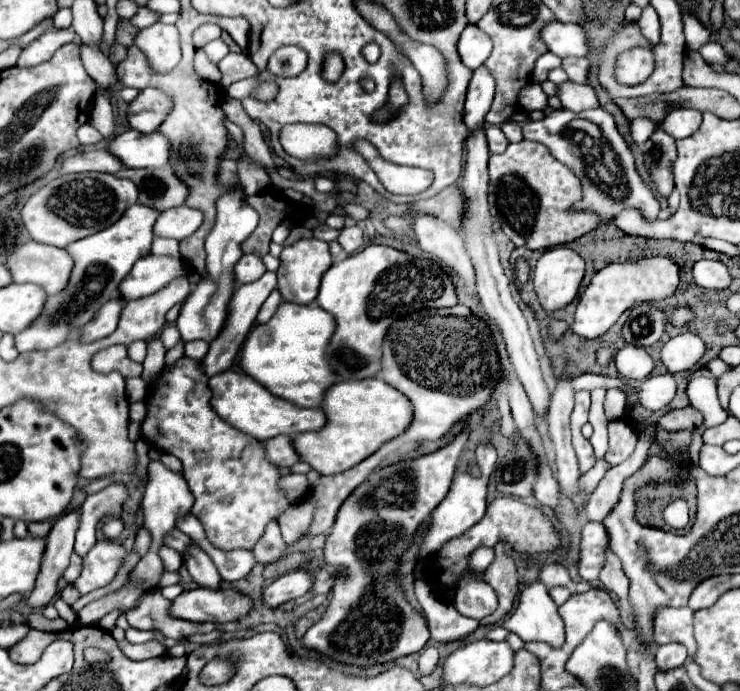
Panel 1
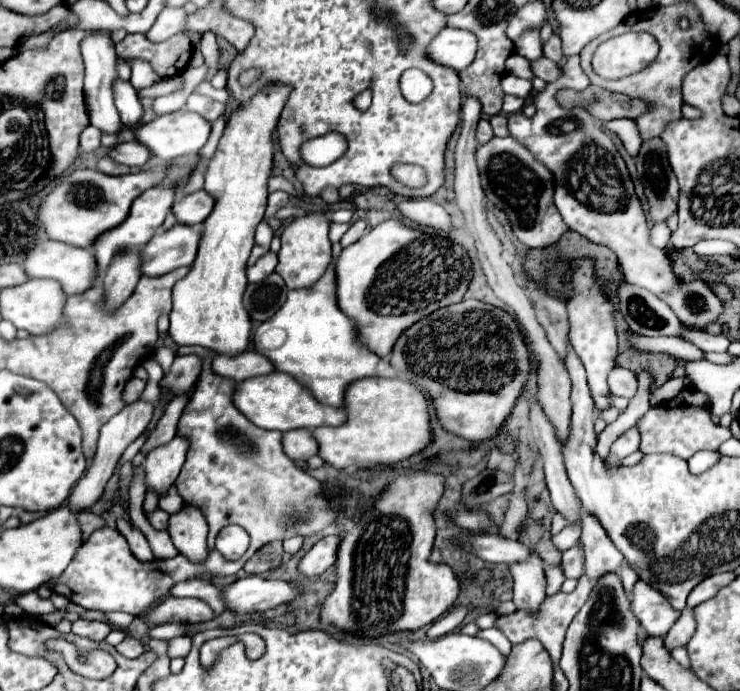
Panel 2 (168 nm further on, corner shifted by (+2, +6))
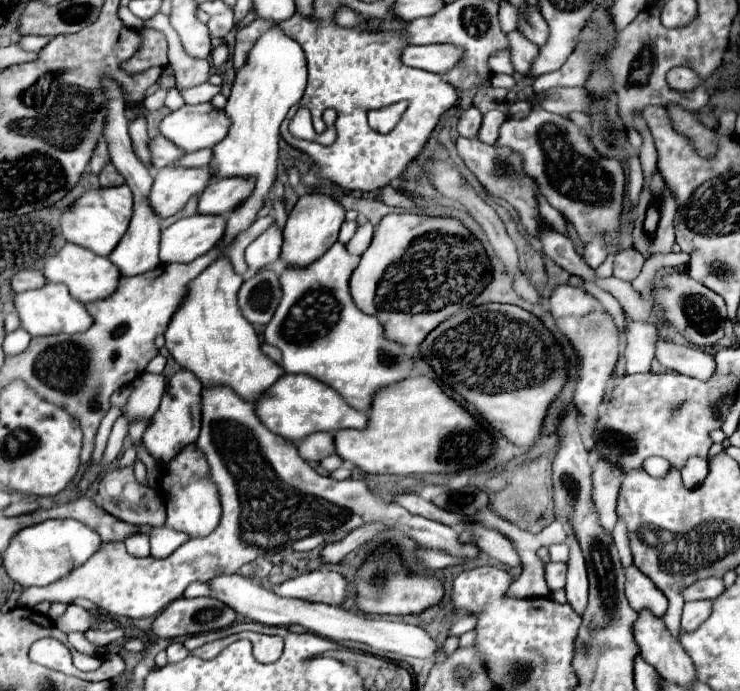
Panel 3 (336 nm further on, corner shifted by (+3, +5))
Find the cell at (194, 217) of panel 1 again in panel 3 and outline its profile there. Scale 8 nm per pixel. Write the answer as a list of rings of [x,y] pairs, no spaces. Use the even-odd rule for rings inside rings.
[[[223,178],[221,182],[211,182],[199,196],[197,214],[223,216],[229,210],[233,210],[241,200],[245,200],[245,196],[249,196],[251,190],[253,180],[247,178]]]

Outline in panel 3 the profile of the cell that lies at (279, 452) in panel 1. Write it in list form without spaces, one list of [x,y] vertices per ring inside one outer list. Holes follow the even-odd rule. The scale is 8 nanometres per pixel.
[[[313,432],[299,442],[297,452],[305,462],[319,462],[321,458],[335,452],[333,450],[333,436],[329,432]]]

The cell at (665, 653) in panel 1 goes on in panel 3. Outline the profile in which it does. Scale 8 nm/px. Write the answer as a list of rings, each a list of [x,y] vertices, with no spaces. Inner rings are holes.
[[[699,600],[699,602],[685,602],[683,606],[683,618],[681,618],[681,628],[685,632],[697,630],[711,614],[711,602],[709,600]]]

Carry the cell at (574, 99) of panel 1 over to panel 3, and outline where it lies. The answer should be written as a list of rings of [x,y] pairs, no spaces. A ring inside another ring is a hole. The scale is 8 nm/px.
[[[513,32],[513,34],[507,34],[511,46],[509,46],[509,52],[511,52],[511,62],[515,66],[517,72],[521,74],[529,74],[535,58],[539,56],[539,48],[533,46],[533,42],[529,42],[525,36],[521,36],[519,32]]]

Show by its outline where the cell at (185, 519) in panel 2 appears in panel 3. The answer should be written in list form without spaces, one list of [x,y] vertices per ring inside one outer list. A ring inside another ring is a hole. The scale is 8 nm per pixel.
[[[195,444],[187,446],[181,452],[181,456],[177,454],[177,458],[173,458],[173,462],[169,462],[169,466],[165,468],[165,472],[161,476],[159,490],[163,496],[167,496],[167,500],[165,500],[167,522],[165,524],[169,528],[173,528],[177,532],[185,532],[185,534],[189,534],[189,538],[203,538],[215,530],[219,516],[221,516],[217,488],[213,486],[213,482],[209,482],[205,458],[201,458]]]

